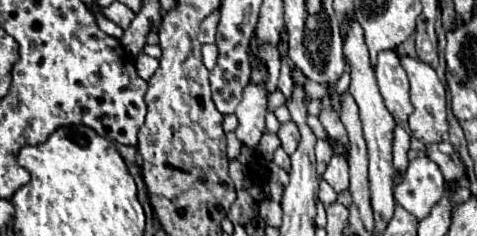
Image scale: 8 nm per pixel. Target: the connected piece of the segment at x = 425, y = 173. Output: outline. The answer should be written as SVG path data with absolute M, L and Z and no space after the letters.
M417 156L409 162L403 182L395 184L395 200L417 220L423 220L431 214L431 208L443 196L443 174L435 162L425 156Z

